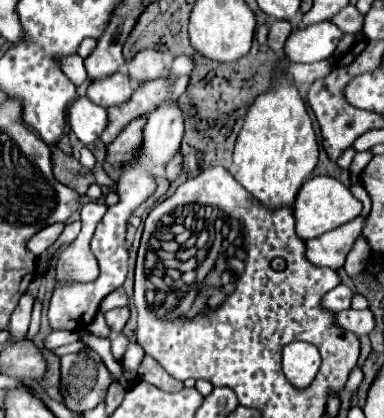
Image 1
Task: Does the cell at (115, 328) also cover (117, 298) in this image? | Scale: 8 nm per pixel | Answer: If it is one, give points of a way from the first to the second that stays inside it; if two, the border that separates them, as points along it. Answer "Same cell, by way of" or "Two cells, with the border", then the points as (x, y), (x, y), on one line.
Two cells, with the border (104, 313), (114, 308), (127, 307)

